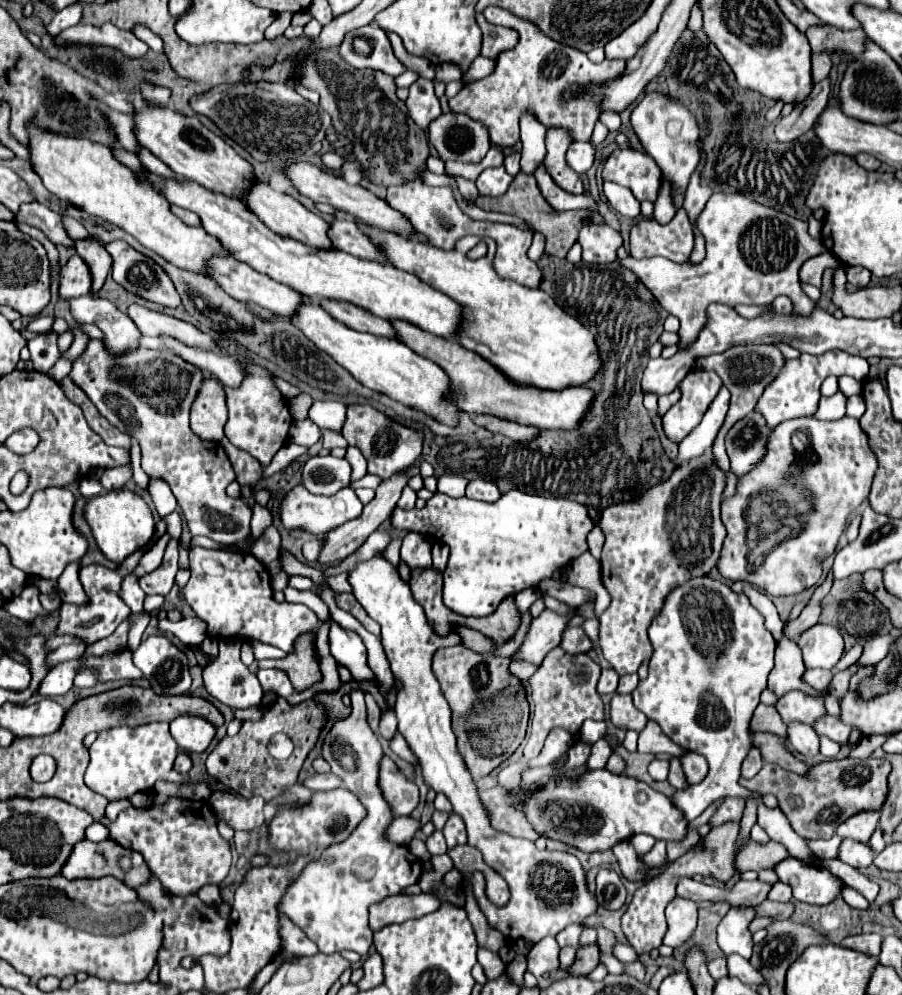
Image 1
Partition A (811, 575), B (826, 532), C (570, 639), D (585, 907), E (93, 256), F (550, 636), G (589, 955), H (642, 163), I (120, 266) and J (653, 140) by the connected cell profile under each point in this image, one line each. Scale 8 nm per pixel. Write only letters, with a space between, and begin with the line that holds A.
A B
C
D
E
F
G
H
I
J

